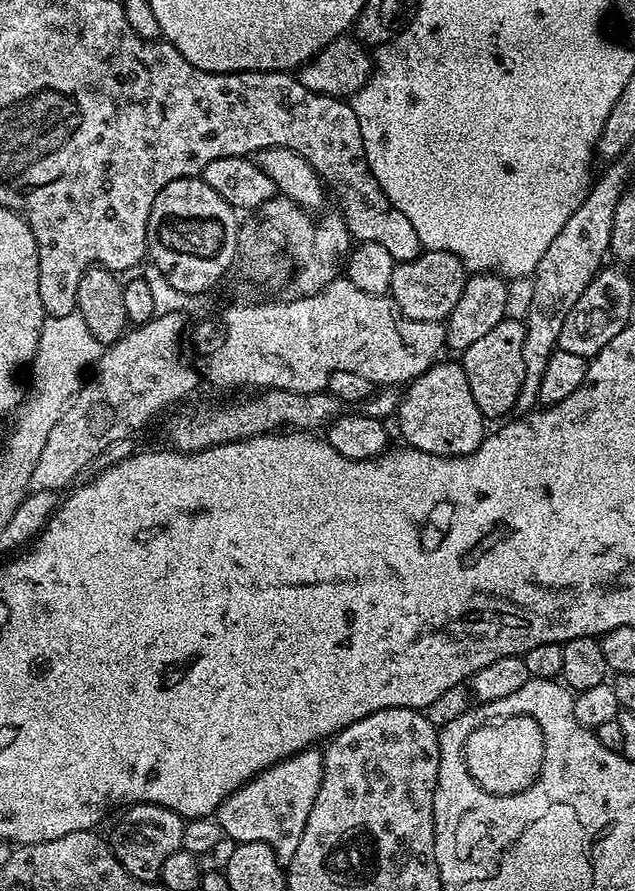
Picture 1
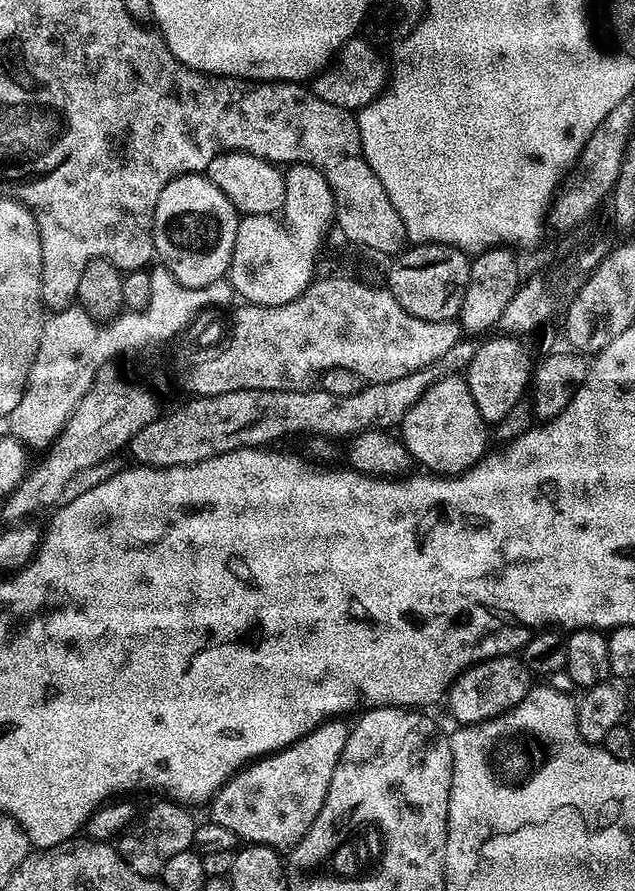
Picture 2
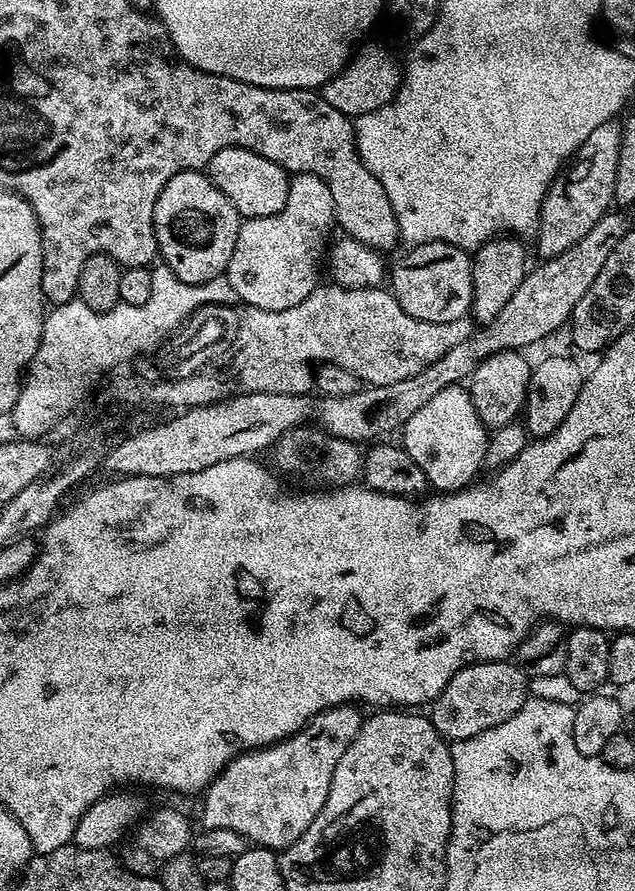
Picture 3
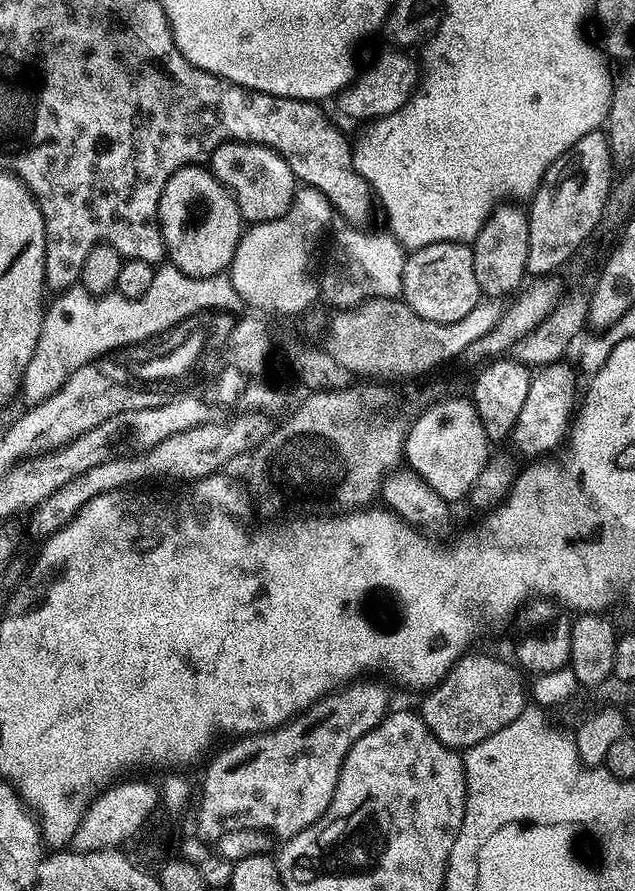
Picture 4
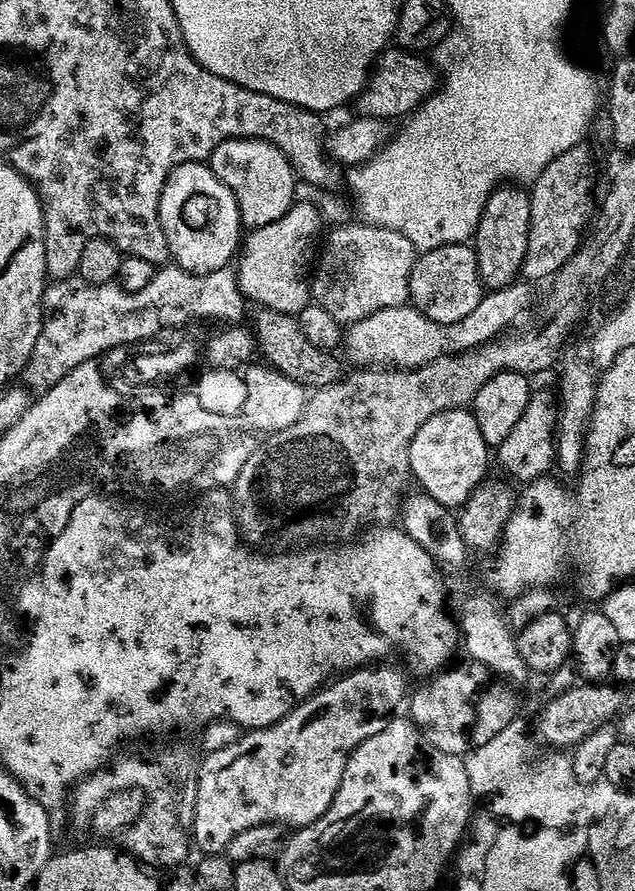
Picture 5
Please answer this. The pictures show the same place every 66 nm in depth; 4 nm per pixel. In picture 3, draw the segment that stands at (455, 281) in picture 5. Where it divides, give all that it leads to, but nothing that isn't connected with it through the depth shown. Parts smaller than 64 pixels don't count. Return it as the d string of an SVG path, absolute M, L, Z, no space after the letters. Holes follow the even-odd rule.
M430 241L407 249L408 253L390 268L390 291L398 306L422 322L454 322L465 319L472 307L472 256L446 242Z

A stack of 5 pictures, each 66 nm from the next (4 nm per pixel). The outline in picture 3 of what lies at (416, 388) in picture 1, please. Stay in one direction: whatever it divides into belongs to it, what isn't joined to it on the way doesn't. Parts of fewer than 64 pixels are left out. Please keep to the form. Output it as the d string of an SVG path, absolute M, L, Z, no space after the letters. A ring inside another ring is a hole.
M451 384L444 390L438 390L438 394L414 413L414 418L404 423L402 435L402 446L422 470L425 481L441 493L467 487L481 475L480 468L485 467L484 455L490 432L482 418L478 418L478 410L474 410L467 387Z

